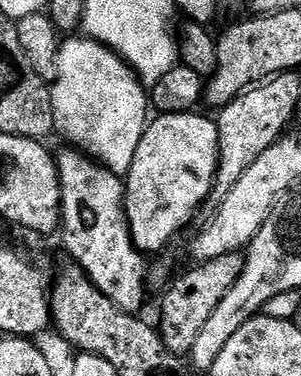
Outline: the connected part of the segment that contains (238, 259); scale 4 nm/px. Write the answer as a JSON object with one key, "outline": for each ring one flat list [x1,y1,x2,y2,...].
{"outline":[[235,253,227,256,215,256,213,262,203,262,194,267,194,270,187,271,182,278,177,276,172,279,171,285,164,291,165,299,161,302,161,326,159,325,161,339,165,341,172,354,182,356,188,355,192,351,199,332,203,332,203,324,207,324,211,312,215,312,215,308,219,308,219,300,223,296,227,296,227,292,231,292,235,280,243,272,245,260,240,253]]}

